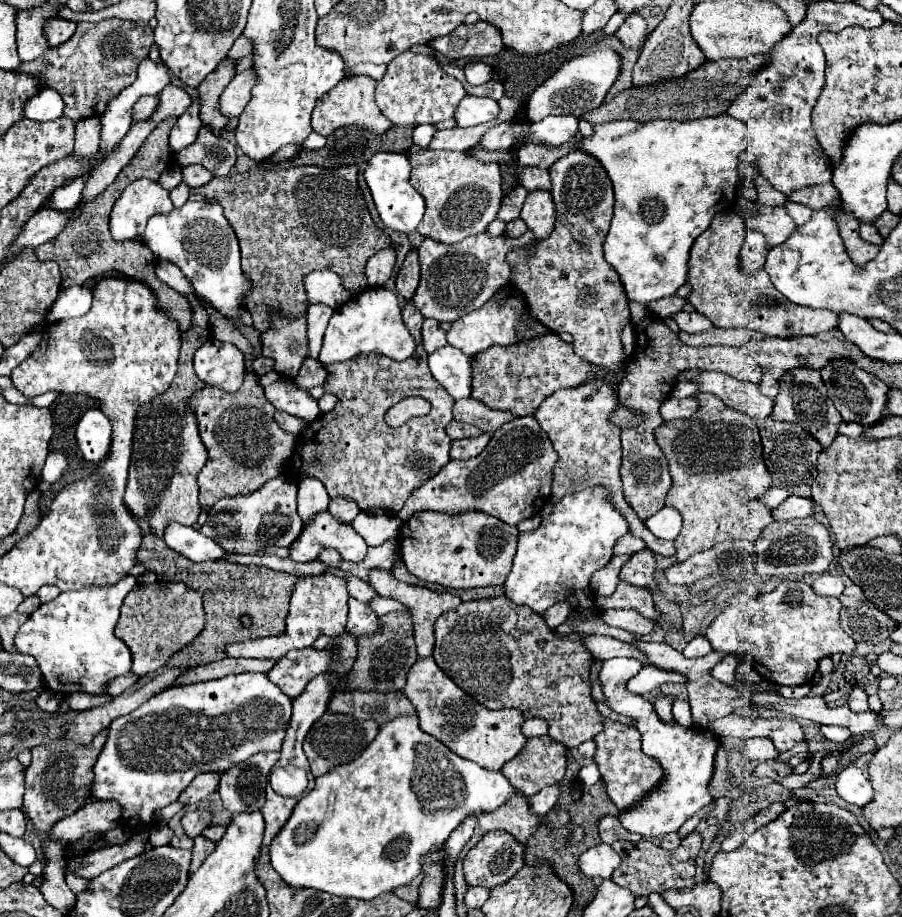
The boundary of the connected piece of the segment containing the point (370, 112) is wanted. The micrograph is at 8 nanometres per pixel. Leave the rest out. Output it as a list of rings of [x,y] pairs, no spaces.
[[[351,76],[341,80],[329,94],[317,100],[313,118],[311,118],[313,130],[321,136],[329,136],[335,128],[341,128],[347,124],[359,124],[371,132],[387,132],[393,124],[379,112],[375,104],[375,86],[377,86],[377,80],[369,76]]]

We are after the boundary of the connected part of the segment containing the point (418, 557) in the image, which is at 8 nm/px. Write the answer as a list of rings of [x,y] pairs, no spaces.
[[[415,512],[399,534],[401,558],[405,568],[423,582],[447,588],[501,586],[517,548],[519,530],[483,516],[483,512],[465,512],[463,516],[443,516],[441,512]]]

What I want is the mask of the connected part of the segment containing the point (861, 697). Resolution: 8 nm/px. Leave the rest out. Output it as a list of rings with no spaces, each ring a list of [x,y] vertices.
[[[853,680],[853,690],[851,690],[851,694],[849,694],[847,706],[849,706],[853,712],[865,712],[865,710],[869,710],[869,706],[867,706],[867,694],[865,694],[861,688],[857,688],[857,682],[855,682],[855,680]]]

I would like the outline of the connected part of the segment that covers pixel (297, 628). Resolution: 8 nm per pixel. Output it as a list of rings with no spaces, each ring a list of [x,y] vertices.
[[[307,576],[301,578],[295,584],[289,614],[287,614],[287,626],[281,636],[267,636],[257,640],[247,640],[239,644],[227,646],[227,656],[233,658],[267,658],[267,660],[281,660],[289,650],[295,648],[307,648],[311,646],[321,634],[337,636],[347,626],[347,586],[345,580],[339,580],[335,576]]]

